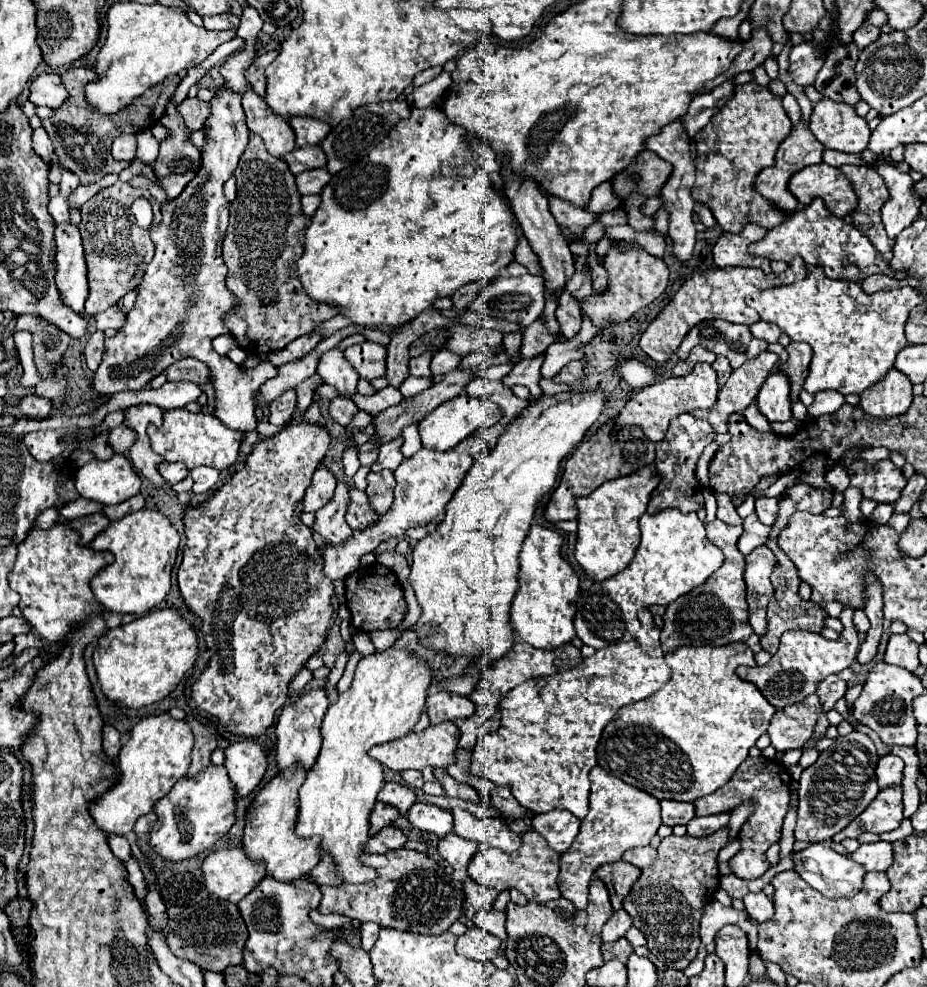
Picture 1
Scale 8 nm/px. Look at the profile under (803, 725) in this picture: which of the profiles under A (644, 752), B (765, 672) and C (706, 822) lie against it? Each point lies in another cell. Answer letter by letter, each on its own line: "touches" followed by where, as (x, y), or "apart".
A: touches (770, 720)
B: touches (796, 702)
C: apart

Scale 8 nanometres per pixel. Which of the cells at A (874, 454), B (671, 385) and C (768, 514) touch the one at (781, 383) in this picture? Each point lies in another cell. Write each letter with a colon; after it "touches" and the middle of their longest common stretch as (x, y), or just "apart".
A: apart
B: apart
C: apart

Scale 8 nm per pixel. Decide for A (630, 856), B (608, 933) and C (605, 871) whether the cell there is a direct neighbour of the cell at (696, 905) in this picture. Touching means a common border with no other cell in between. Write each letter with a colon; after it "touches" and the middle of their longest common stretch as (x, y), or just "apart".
A: touches (653, 861)
B: touches (628, 915)
C: touches (630, 890)

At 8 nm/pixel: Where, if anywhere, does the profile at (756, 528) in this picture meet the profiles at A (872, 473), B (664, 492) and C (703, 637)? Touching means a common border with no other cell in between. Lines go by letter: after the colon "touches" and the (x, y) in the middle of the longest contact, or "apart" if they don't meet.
A: apart
B: apart
C: touches (738, 540)

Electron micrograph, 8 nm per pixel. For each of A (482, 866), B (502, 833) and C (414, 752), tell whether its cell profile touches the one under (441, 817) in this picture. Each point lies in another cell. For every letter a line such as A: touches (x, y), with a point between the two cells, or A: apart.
A: apart
B: touches (453, 821)
C: apart

